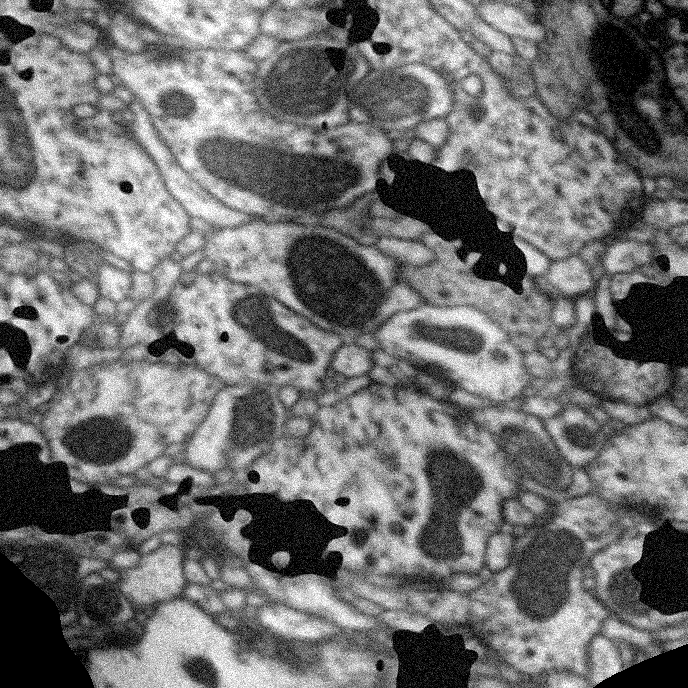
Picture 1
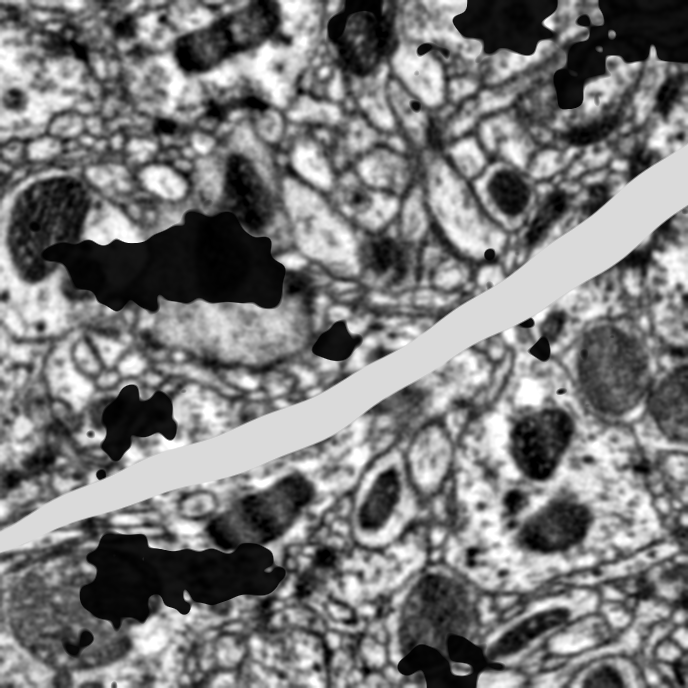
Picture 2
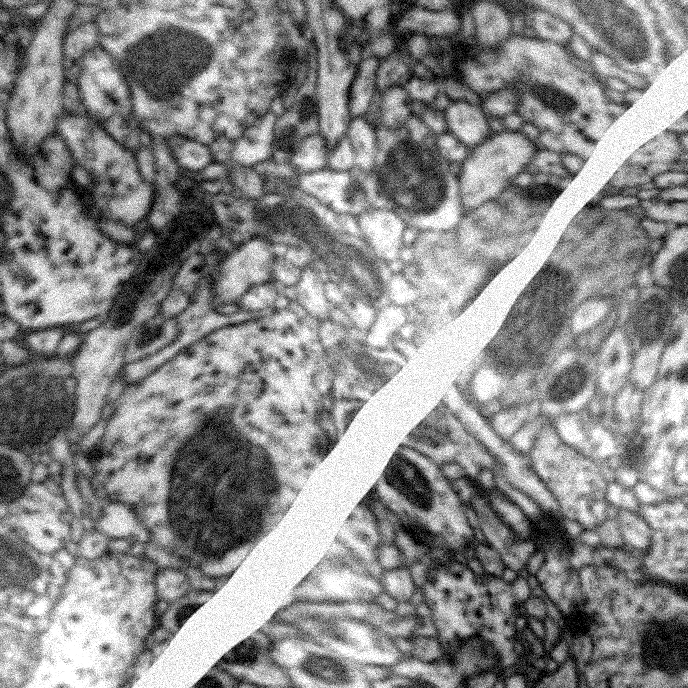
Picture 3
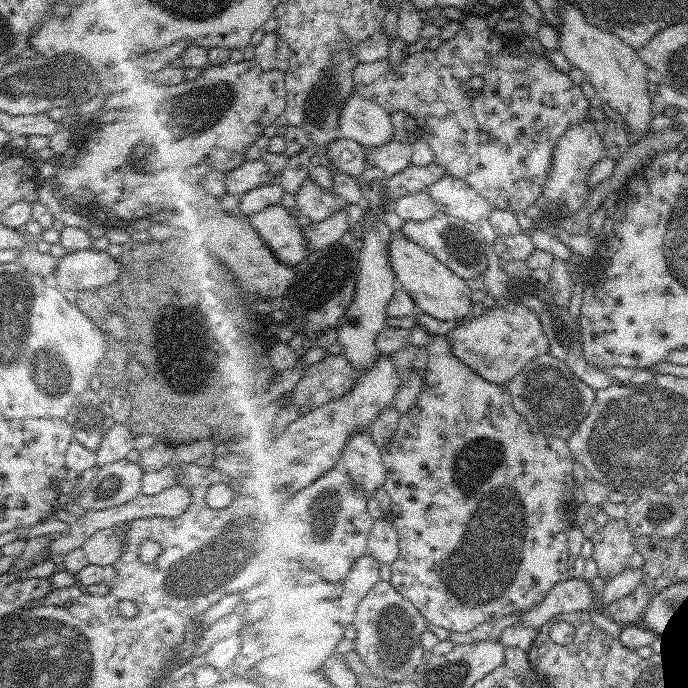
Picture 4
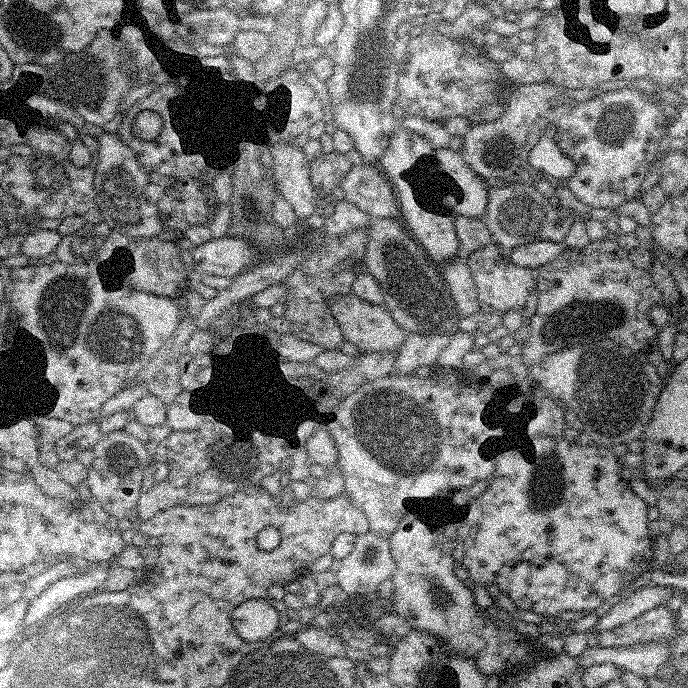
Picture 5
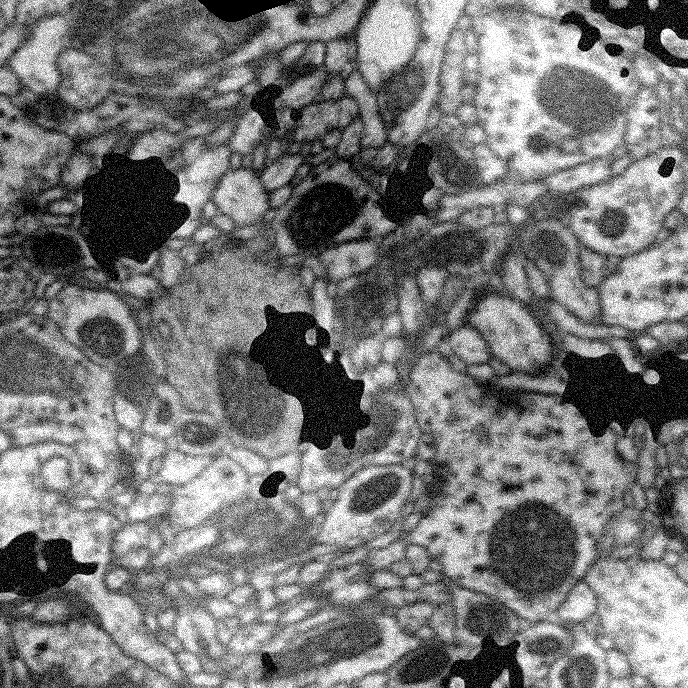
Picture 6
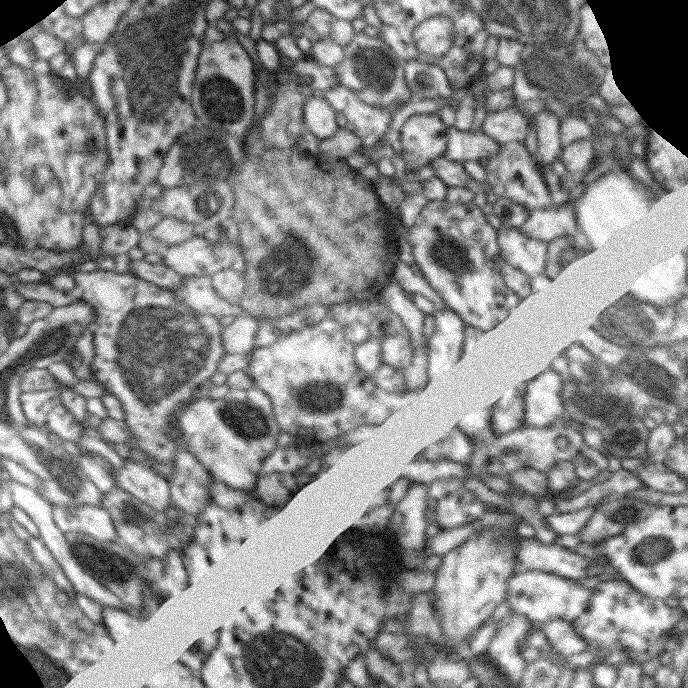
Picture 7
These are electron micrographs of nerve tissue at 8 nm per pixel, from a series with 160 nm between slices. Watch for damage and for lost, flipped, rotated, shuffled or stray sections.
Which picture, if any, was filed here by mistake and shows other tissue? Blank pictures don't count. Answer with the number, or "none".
1

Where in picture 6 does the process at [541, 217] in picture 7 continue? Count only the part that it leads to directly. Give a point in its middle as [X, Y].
[349, 146]

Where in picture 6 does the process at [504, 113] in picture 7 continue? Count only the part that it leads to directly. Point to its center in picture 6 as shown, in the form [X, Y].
[306, 91]

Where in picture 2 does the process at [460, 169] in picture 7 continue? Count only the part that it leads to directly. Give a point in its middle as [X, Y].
[307, 109]

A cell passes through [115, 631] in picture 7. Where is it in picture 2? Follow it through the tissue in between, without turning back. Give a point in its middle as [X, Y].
[585, 634]

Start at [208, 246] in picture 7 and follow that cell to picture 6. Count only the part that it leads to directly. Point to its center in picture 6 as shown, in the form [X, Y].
[178, 468]

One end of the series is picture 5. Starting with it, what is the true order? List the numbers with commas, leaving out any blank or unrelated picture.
5, 2, 4, 3, 6, 7

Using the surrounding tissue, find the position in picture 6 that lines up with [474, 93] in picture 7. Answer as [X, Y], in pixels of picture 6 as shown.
[226, 118]

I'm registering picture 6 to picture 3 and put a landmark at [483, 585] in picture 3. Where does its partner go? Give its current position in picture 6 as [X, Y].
[316, 591]

